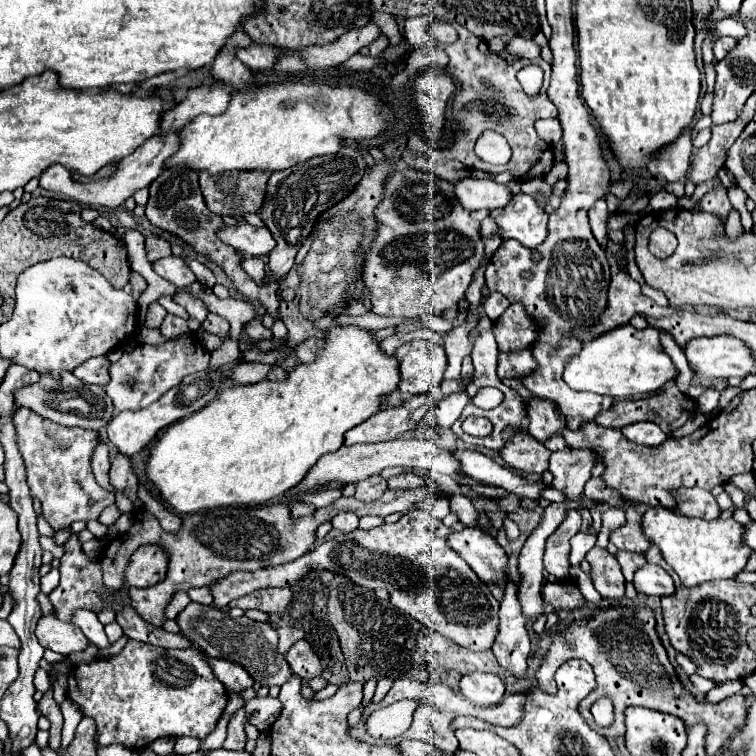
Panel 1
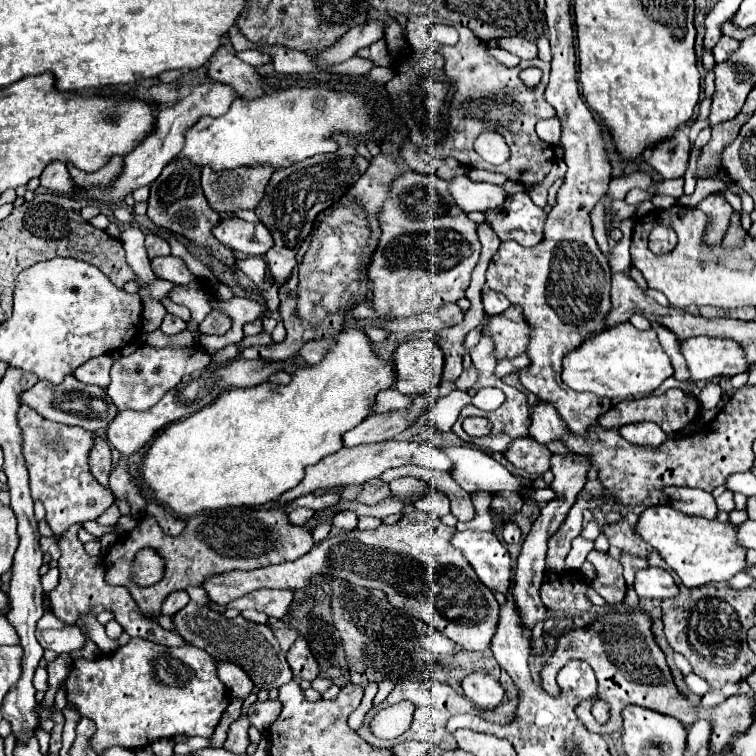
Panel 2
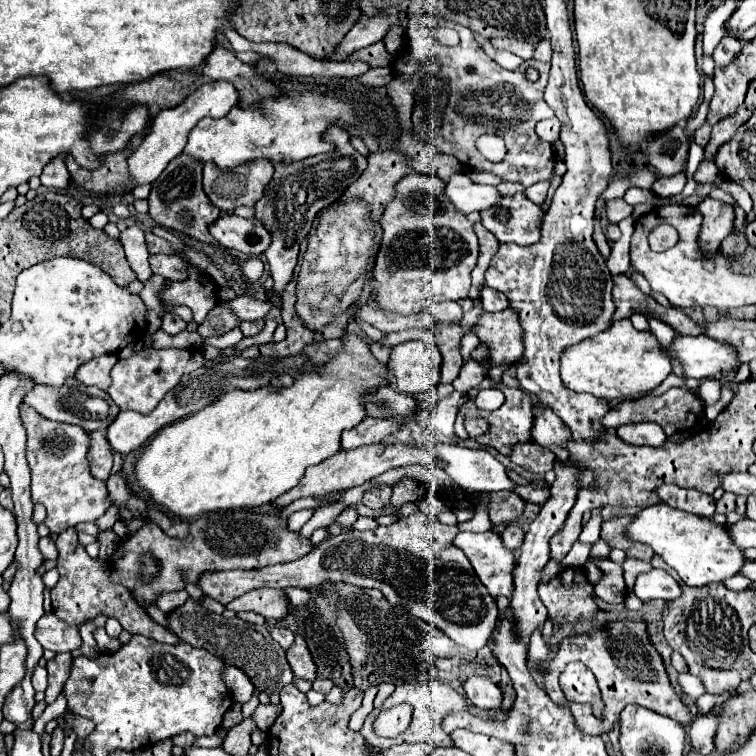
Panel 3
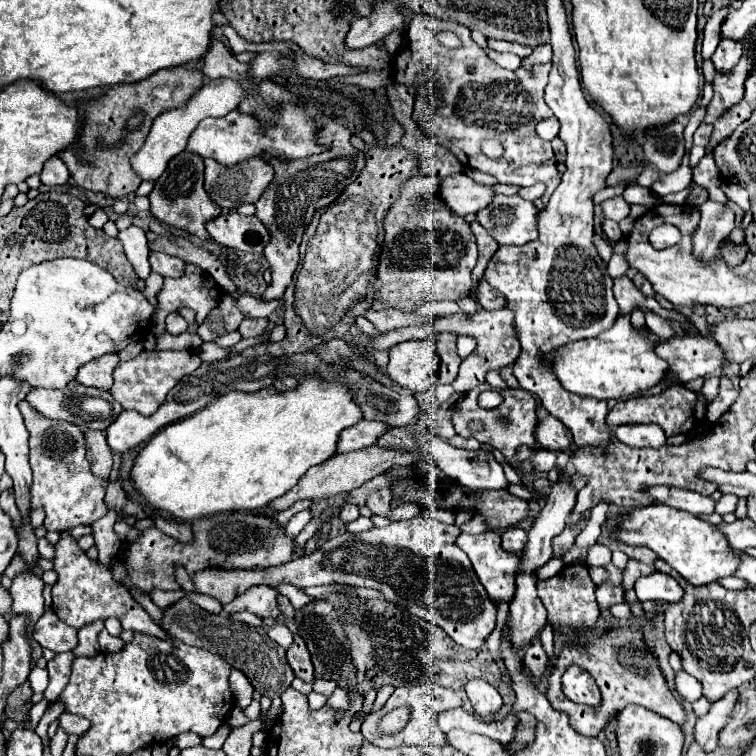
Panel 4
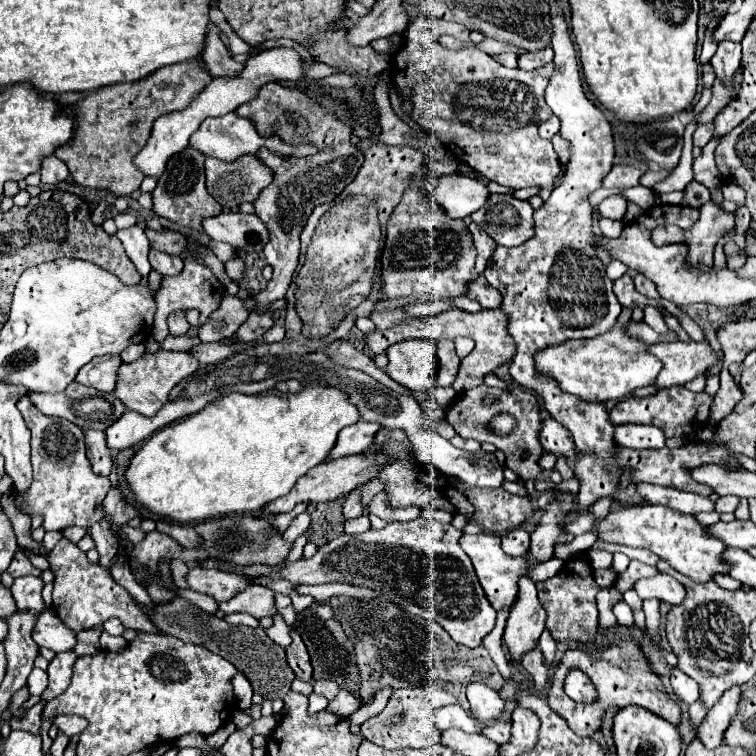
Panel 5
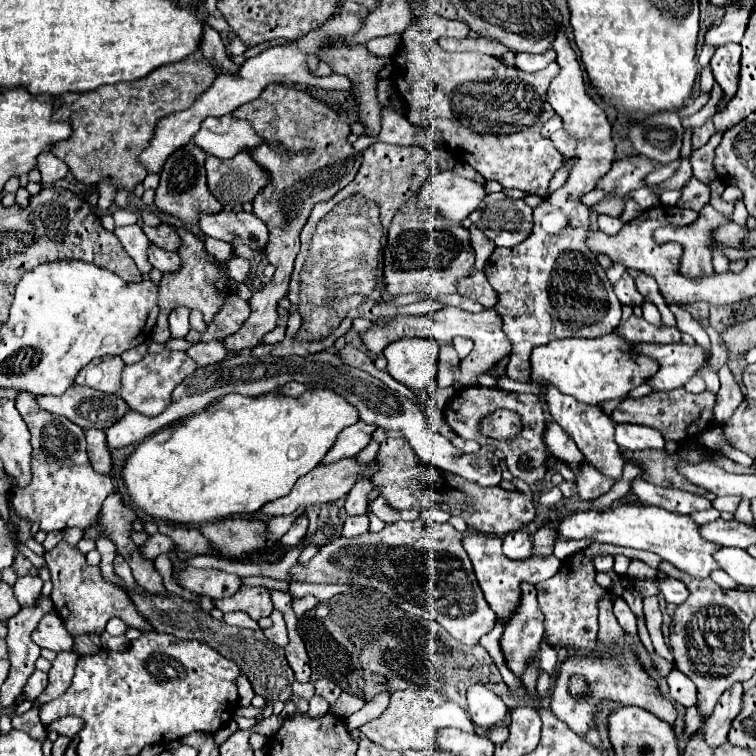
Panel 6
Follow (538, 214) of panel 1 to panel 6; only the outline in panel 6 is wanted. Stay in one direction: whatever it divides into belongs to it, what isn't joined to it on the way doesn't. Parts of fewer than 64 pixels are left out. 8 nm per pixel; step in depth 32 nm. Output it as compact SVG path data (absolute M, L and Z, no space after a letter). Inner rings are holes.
M502 192L488 194L468 218L496 246L512 248L532 232L532 208Z

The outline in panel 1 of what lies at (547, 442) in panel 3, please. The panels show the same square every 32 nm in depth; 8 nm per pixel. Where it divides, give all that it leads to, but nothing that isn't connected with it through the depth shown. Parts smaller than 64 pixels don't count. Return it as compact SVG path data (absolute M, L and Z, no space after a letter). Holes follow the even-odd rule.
M540 398L530 400L528 420L530 420L528 434L532 434L538 442L546 442L556 434L562 434L562 430L566 428L564 416L556 412L556 404L552 404L550 400L540 400Z

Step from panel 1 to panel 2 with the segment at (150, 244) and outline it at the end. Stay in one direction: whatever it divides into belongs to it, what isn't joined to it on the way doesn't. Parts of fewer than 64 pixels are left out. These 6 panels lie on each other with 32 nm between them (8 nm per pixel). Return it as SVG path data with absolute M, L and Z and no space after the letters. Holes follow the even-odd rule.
M150 232L150 234L146 234L146 250L148 250L150 258L154 258L154 256L168 256L170 254L170 244Z

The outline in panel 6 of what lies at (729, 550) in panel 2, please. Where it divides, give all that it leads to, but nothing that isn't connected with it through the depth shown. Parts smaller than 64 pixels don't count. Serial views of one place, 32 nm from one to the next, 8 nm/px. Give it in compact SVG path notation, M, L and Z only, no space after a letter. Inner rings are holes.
M624 502L618 506L608 506L604 510L576 510L572 514L562 516L556 524L554 530L558 538L562 540L592 540L592 542L608 542L608 544L618 544L618 546L630 546L630 548L640 548L658 554L662 560L672 562L680 570L688 572L694 578L708 578L708 574L718 568L716 560L712 560L712 552L720 548L718 544L706 542L698 534L698 526L682 514L668 512L664 508L656 506L644 506L636 502Z

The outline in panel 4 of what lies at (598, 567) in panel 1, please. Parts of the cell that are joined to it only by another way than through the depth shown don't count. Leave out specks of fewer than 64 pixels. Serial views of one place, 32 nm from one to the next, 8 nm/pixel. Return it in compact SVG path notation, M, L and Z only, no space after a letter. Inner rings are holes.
M608 564L606 570L610 572L610 580L596 588L596 600L598 600L598 606L600 606L600 616L606 622L612 622L614 616L610 612L610 606L614 606L614 604L618 604L618 602L624 600L624 590L620 588L622 572L614 564Z

